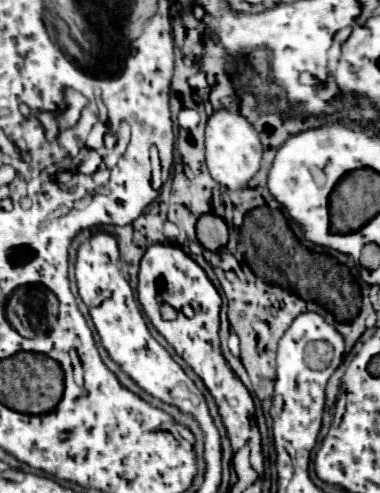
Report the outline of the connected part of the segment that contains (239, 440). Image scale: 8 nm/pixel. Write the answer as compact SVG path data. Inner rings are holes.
M153 244L147 248L141 270L139 270L139 286L137 298L149 316L151 324L159 330L159 334L173 346L173 350L187 362L187 366L203 380L207 390L211 392L217 410L223 418L223 426L231 428L229 442L233 450L249 446L251 450L251 466L261 474L263 470L263 456L261 456L261 436L255 424L255 406L249 396L249 390L243 386L239 378L233 376L231 368L227 366L221 348L219 348L219 292L203 272L187 254L183 254L177 246ZM171 304L181 312L181 308L191 308L191 318L187 312L177 314L175 320L161 318L161 306Z

